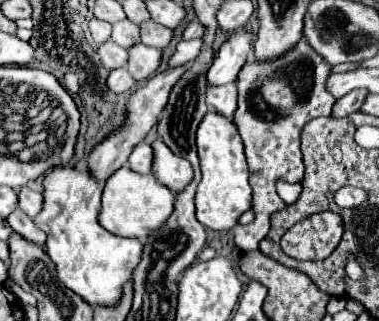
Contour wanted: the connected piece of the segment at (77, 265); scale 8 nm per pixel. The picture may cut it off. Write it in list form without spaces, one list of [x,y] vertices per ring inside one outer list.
[[[55,167],[43,177],[43,211],[33,219],[33,223],[47,233],[47,253],[57,265],[59,279],[91,305],[115,305],[123,293],[123,285],[131,279],[139,265],[143,245],[139,239],[117,237],[99,225],[97,213],[101,207],[101,191],[103,183],[95,179],[89,169],[79,171],[77,167]]]

